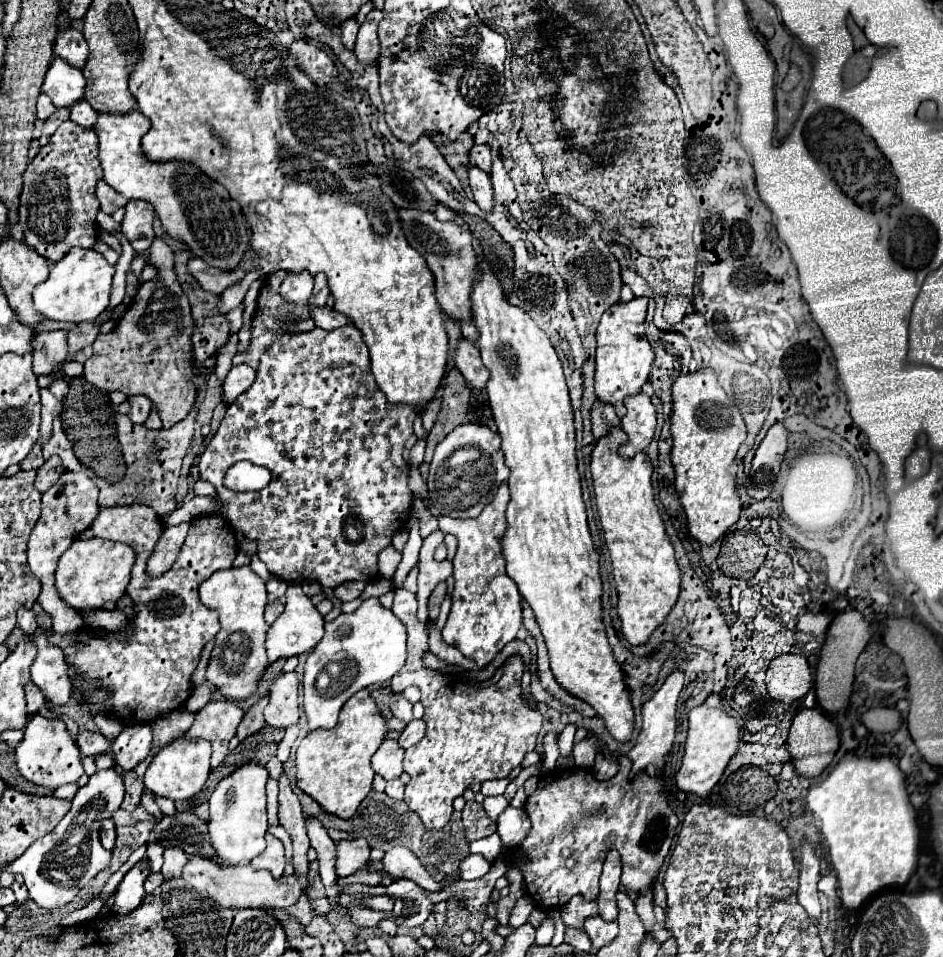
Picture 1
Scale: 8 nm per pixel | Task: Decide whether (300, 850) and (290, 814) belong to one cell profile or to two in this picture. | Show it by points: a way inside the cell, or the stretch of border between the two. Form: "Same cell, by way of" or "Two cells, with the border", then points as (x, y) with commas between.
Same cell, by way of (299, 828)

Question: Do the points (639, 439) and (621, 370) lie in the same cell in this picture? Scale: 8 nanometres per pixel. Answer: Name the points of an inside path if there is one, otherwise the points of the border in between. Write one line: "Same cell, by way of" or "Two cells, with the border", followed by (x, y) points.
Two cells, with the border (621, 418), (623, 418), (627, 412), (624, 400), (628, 396), (638, 395), (640, 392), (642, 392)

